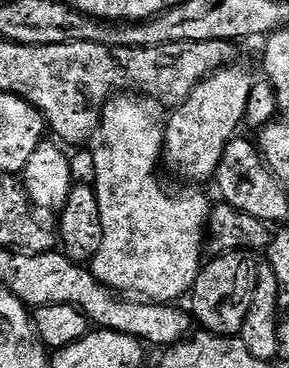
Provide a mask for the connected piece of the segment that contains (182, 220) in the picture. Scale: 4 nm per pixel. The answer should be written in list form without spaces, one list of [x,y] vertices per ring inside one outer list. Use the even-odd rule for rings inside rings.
[[[117,94],[104,105],[100,113],[100,125],[96,127],[96,132],[90,141],[92,147],[92,168],[96,171],[94,187],[98,194],[98,210],[102,210],[102,246],[98,246],[98,254],[90,261],[90,271],[96,275],[98,282],[102,282],[106,287],[111,288],[117,294],[131,294],[136,298],[143,298],[148,302],[176,302],[179,296],[187,297],[192,291],[194,282],[198,278],[202,267],[200,251],[206,248],[206,225],[210,203],[208,196],[204,192],[199,192],[196,186],[180,186],[177,192],[167,192],[164,184],[160,181],[160,176],[156,173],[156,163],[159,165],[164,151],[164,130],[166,127],[166,112],[160,102],[153,97],[143,94]]]

